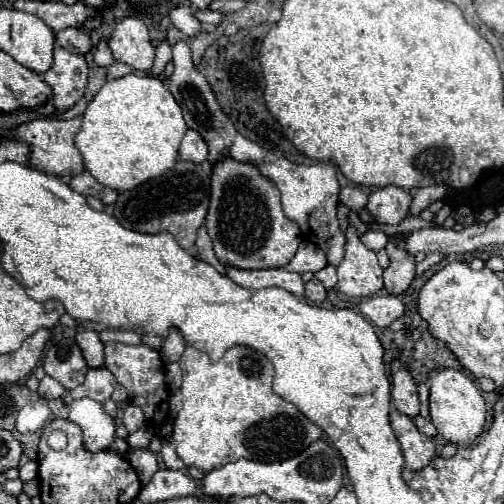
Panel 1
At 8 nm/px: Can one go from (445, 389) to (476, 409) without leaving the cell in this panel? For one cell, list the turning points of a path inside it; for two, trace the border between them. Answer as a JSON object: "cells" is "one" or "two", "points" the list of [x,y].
{"cells":"one","points":[[458,403]]}

